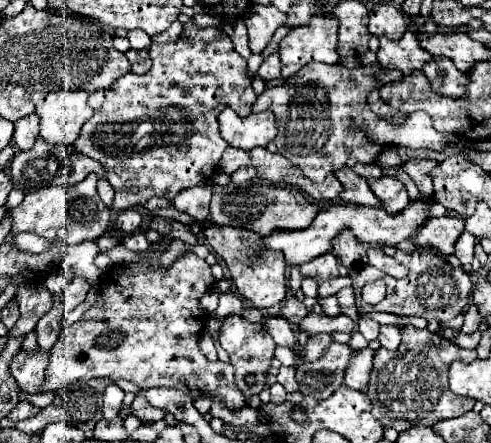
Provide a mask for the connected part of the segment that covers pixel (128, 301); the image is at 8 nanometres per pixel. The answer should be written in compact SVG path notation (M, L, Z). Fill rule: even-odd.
M162 236L150 244L148 260L114 266L104 276L98 300L78 322L62 330L50 350L44 392L106 376L112 380L130 380L138 388L176 388L192 400L200 396L220 398L232 412L246 404L234 384L234 368L222 360L208 360L198 346L208 322L200 298L216 282L212 270L194 252L176 258L170 268L160 268L158 260L172 242L174 238Z

